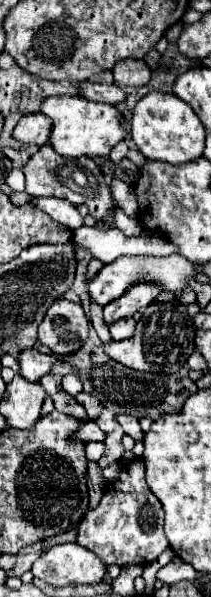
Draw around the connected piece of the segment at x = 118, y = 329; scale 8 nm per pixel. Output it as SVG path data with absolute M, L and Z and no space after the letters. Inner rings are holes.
M130 318L130 320L118 320L118 324L112 324L110 326L110 334L112 334L112 340L126 340L134 334L134 328L136 328L136 320Z

